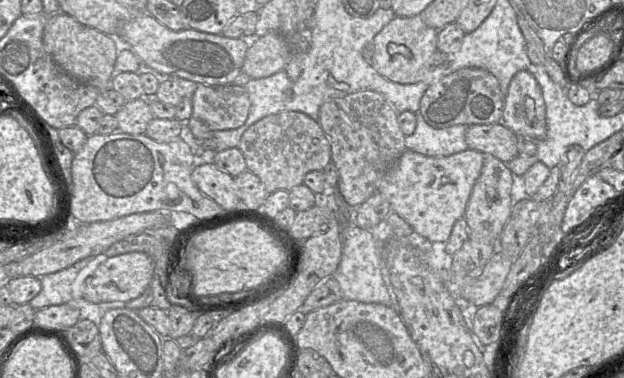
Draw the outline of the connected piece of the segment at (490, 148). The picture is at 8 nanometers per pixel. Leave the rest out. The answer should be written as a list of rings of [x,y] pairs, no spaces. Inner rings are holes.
[[[502,122],[471,125],[466,131],[465,139],[469,149],[491,155],[504,163],[519,155],[518,136]]]

